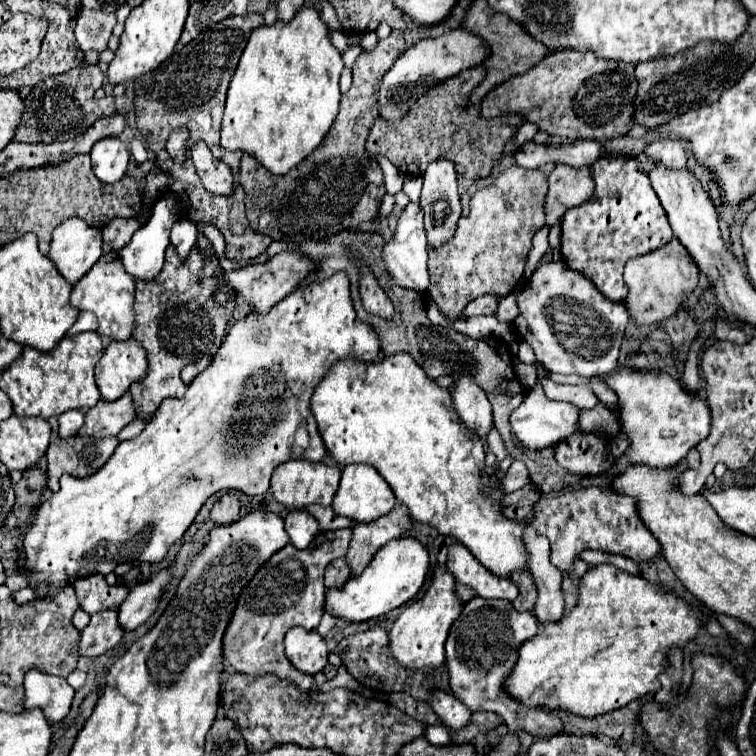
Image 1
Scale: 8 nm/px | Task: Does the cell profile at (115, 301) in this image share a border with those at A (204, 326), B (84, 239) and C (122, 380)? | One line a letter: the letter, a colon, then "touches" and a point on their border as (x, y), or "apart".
A: touches (133, 308)
B: touches (89, 270)
C: touches (121, 340)

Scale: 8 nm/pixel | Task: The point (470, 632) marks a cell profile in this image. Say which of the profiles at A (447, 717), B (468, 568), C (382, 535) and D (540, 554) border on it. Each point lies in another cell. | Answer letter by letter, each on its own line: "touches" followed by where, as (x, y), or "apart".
A: touches (461, 701)
B: touches (494, 598)
C: apart
D: touches (536, 618)

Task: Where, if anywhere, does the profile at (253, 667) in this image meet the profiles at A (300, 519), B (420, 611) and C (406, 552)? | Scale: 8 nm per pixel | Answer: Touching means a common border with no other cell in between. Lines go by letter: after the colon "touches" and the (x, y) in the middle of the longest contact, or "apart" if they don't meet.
A: touches (307, 545)
B: apart
C: touches (324, 601)

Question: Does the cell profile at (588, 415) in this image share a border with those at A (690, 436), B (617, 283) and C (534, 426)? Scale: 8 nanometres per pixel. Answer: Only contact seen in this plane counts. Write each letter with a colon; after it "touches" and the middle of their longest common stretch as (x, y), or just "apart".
A: touches (620, 416)
B: apart
C: touches (576, 420)

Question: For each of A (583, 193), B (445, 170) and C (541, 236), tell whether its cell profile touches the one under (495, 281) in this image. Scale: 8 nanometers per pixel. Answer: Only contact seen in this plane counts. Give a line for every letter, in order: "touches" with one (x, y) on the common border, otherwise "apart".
A: touches (544, 200)
B: touches (450, 238)
C: touches (530, 248)

